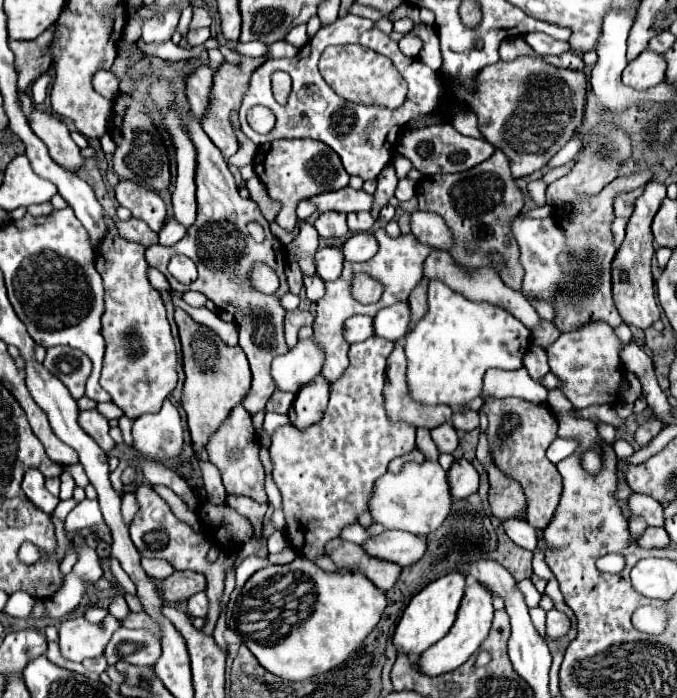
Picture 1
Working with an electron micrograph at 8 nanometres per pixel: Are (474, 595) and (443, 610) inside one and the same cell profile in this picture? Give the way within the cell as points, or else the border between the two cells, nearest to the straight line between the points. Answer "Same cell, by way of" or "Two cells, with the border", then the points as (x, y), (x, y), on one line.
Two cells, with the border (416, 659), (426, 649), (438, 643), (442, 637), (448, 634), (456, 620), (467, 583)

